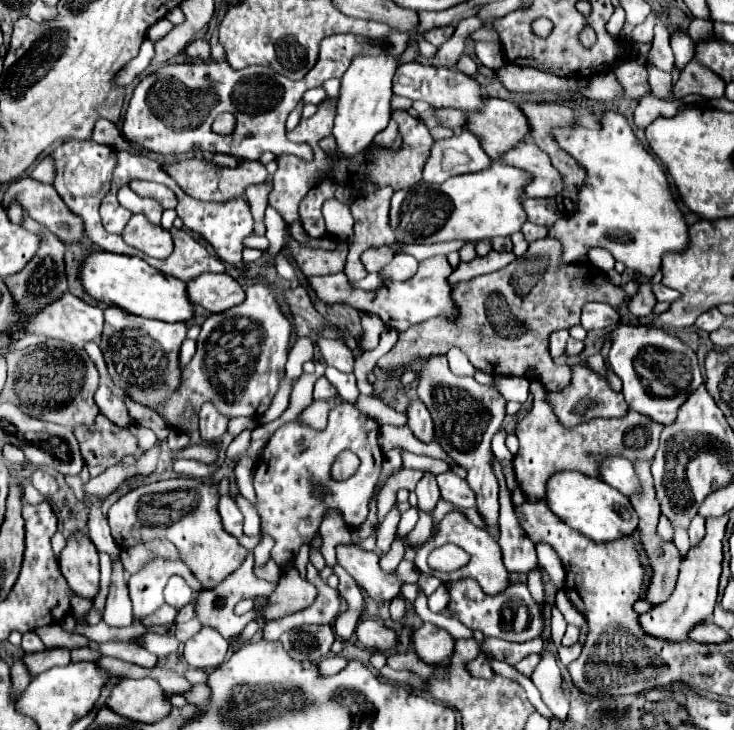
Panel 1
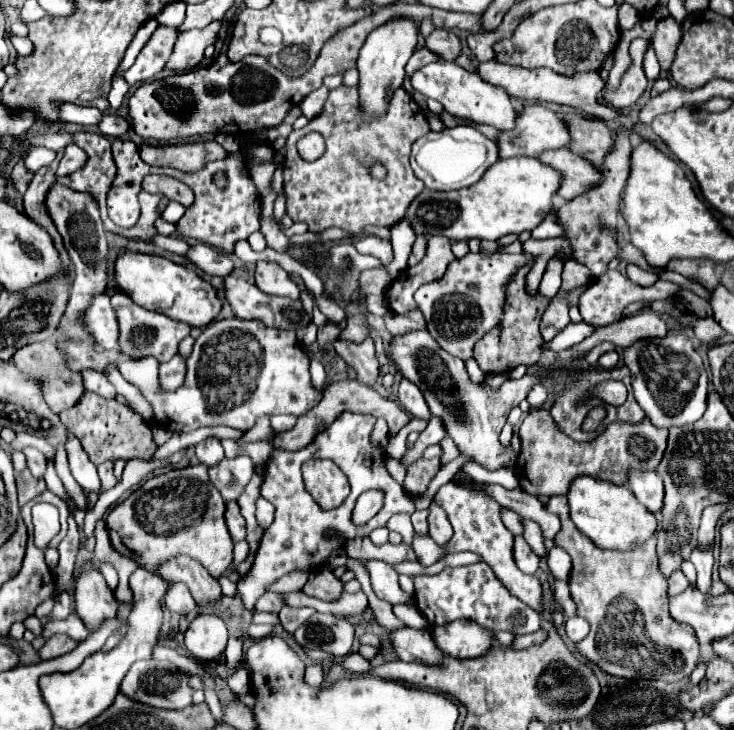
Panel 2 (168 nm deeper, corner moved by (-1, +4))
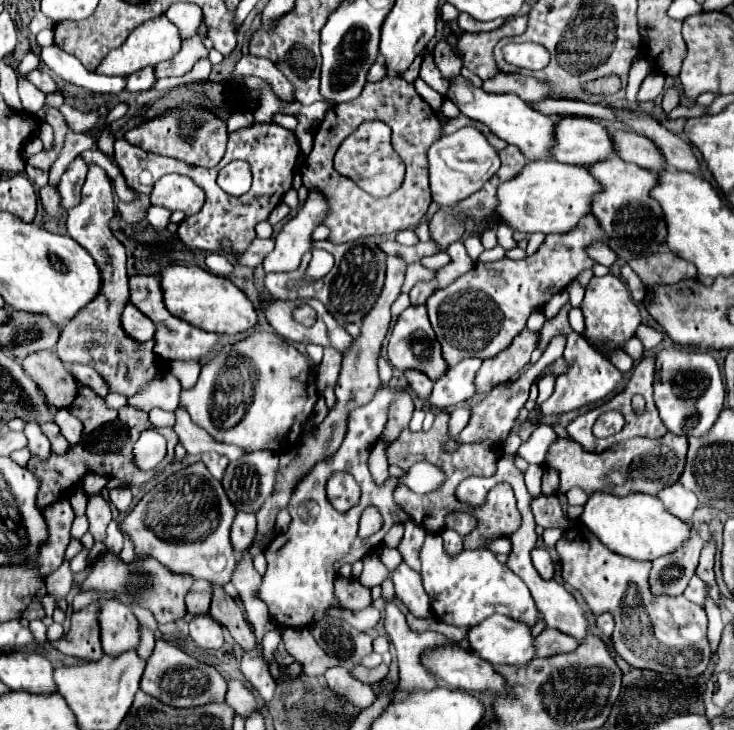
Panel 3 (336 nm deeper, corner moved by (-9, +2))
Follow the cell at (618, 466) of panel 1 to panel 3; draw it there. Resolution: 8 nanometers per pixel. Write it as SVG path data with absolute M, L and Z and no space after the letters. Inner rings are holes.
M672 484L672 486L666 486L662 488L656 498L664 504L664 508L678 516L680 520L686 520L692 516L692 512L698 508L698 500L696 496L692 496L692 492L684 490L680 484Z

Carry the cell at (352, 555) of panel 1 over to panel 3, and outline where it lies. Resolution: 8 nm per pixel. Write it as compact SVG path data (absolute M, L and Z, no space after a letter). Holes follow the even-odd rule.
M400 564L392 572L392 580L394 580L394 594L396 594L396 598L416 618L432 616L430 600L428 600L428 594L424 592L424 588L422 588L422 580L420 580L420 574L418 572L410 570L406 564Z

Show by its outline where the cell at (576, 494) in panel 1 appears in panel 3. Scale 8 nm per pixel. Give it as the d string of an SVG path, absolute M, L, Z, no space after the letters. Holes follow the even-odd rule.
M594 492L588 496L580 522L590 528L608 550L634 560L656 560L658 556L676 550L690 536L690 528L676 516L668 514L656 496L638 492L628 496Z

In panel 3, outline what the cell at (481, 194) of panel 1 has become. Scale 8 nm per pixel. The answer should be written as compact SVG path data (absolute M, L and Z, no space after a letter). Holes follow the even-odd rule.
M532 160L526 162L522 172L512 180L498 186L498 206L494 208L494 216L500 226L508 226L514 232L562 234L572 230L582 216L590 214L590 196L596 192L600 192L600 184L584 166L562 164L556 160Z

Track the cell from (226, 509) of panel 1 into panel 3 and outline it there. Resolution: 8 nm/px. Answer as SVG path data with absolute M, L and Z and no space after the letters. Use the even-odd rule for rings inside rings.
M238 512L230 530L230 540L236 552L252 546L256 538L256 516L252 512Z

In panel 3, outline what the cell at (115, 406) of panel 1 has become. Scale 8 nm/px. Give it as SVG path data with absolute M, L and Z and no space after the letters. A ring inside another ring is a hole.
M72 364L70 368L72 368L72 374L74 374L74 378L76 378L78 384L90 386L96 394L100 394L102 398L106 398L108 390L110 390L108 382L96 370L92 370L92 368L84 366L84 364Z

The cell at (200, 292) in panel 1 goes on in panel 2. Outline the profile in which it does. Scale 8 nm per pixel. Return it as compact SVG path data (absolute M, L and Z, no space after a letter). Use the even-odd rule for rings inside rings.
M226 276L224 296L238 318L260 320L266 326L276 326L276 328L288 328L282 310L296 302L290 298L276 298L272 294L264 294L254 284L234 276Z

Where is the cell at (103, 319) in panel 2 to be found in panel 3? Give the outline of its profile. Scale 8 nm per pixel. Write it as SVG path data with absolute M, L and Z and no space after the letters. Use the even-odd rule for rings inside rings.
M126 304L120 322L122 322L122 330L126 332L126 336L130 336L136 342L146 342L146 340L152 340L152 336L154 336L154 324L152 324L152 320L148 320L134 306Z

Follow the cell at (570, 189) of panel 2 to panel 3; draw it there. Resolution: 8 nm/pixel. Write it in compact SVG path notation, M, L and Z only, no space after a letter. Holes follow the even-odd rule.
M610 156L608 160L600 160L588 166L588 172L600 182L602 190L592 196L592 214L600 220L608 234L608 246L620 256L620 260L630 262L632 258L650 256L656 252L664 252L664 220L660 216L660 206L650 200L648 192L656 186L656 174L644 170L636 164L628 164L618 156ZM636 180L636 194L634 194Z

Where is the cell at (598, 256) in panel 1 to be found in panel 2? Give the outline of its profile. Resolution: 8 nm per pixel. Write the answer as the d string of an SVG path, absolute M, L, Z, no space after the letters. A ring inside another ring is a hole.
M552 212L550 216L546 216L546 222L542 222L536 230L532 230L532 238L556 238L556 236L560 236L560 228L558 228L558 224L556 224L556 214Z

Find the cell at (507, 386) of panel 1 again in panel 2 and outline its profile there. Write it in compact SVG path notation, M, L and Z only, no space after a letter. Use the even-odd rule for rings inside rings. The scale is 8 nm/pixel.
M534 386L530 390L530 394L528 394L528 402L530 402L530 406L534 410L538 410L538 408L544 406L544 402L548 400L548 396L550 396L550 390L546 386Z

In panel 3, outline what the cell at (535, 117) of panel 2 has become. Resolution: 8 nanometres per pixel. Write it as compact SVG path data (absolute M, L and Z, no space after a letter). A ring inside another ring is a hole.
M564 116L554 128L554 146L550 152L552 160L590 166L612 154L614 148L610 134L598 122L578 116Z

